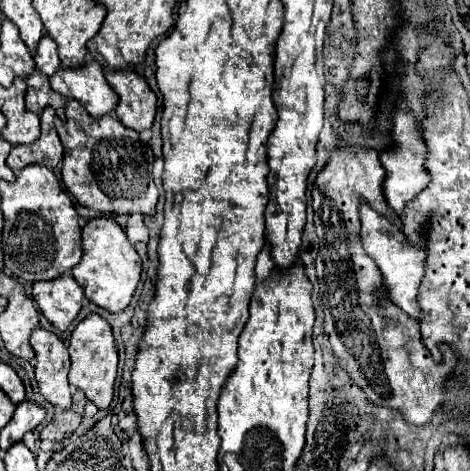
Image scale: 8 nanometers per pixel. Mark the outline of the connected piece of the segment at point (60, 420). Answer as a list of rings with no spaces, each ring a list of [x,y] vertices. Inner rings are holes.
[[[76,406],[56,414],[53,420],[40,431],[42,440],[61,441],[70,436],[80,425],[83,411]]]

